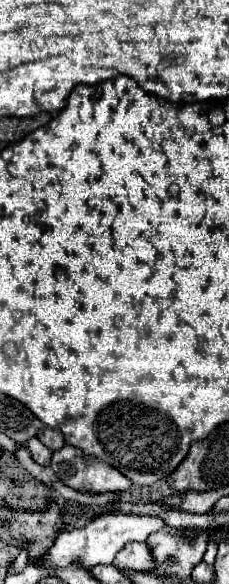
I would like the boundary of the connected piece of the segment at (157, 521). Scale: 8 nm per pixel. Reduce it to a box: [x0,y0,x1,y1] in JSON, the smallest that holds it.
[43,514,163,568]

